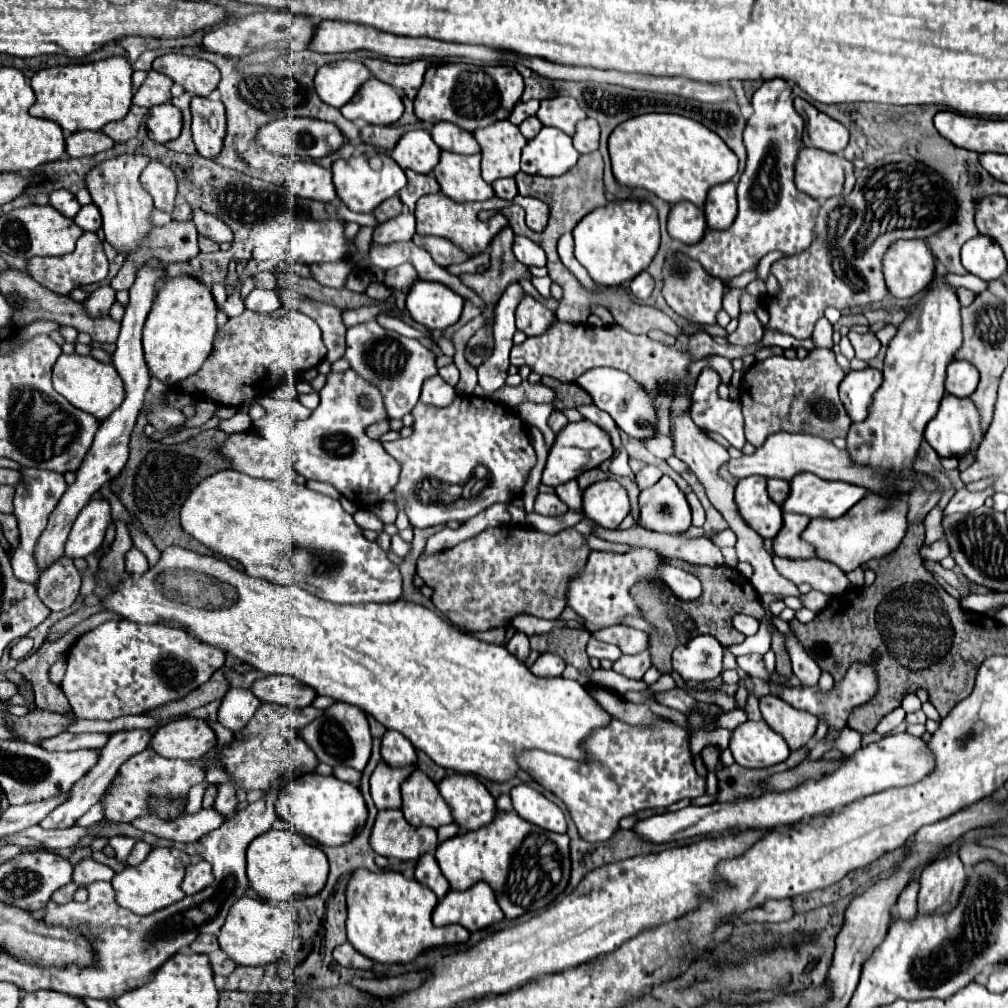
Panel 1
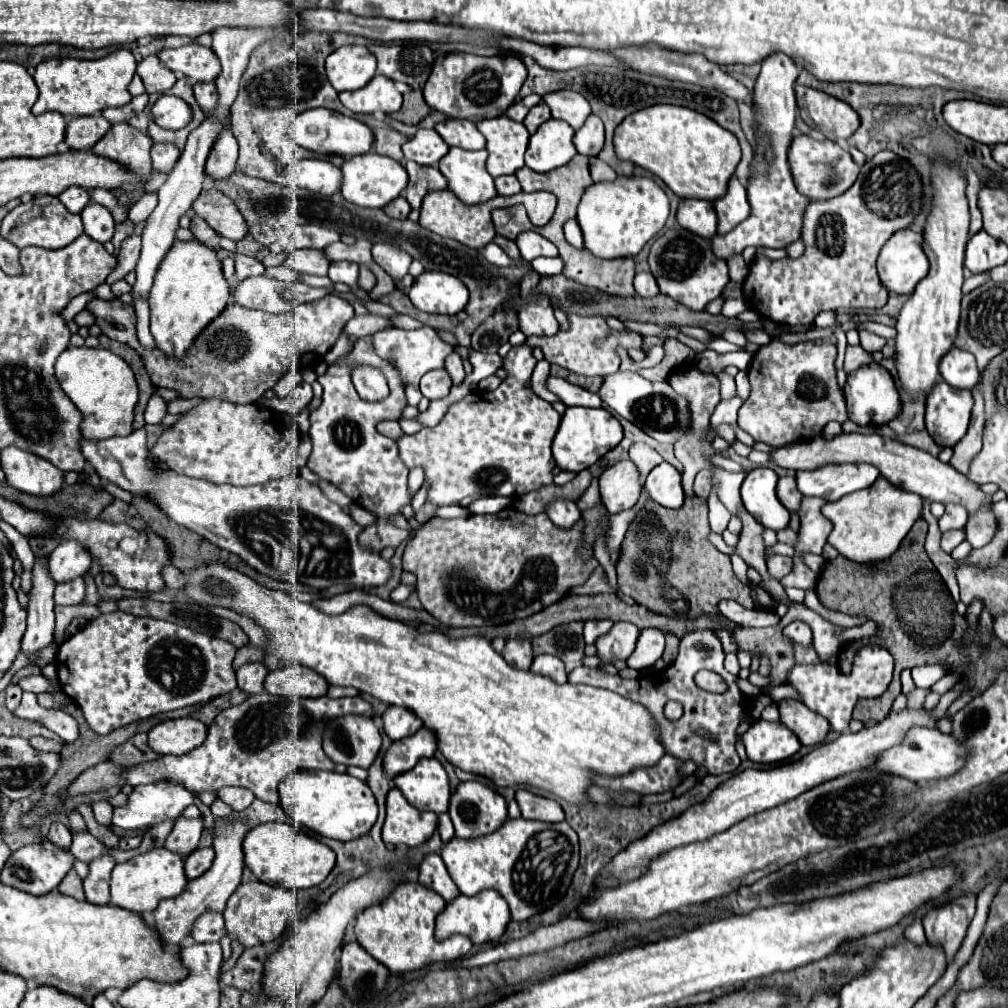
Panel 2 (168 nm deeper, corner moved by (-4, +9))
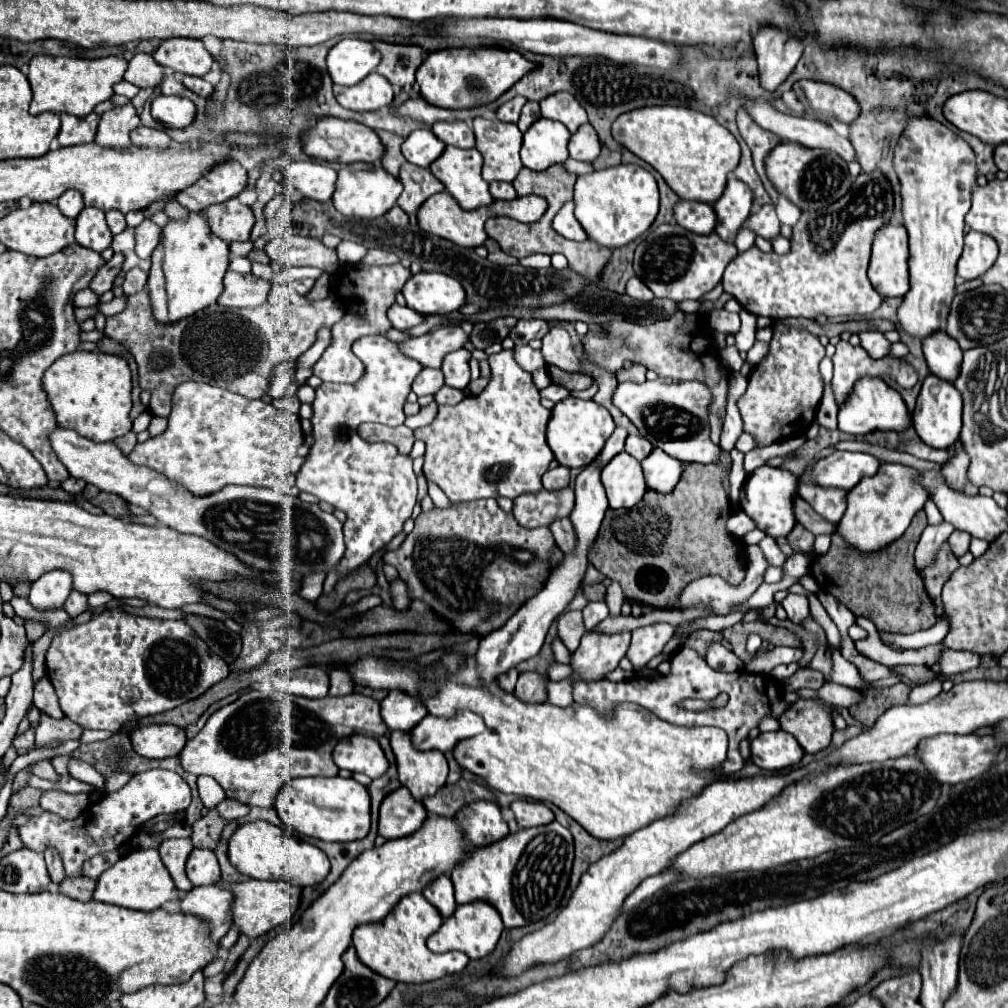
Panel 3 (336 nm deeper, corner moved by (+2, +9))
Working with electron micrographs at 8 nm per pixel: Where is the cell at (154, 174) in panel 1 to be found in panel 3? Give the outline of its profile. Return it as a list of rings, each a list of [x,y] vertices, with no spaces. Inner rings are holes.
[[[139,126],[131,134],[131,144],[143,146],[143,148],[167,148],[167,146],[171,146],[171,138],[163,130]]]

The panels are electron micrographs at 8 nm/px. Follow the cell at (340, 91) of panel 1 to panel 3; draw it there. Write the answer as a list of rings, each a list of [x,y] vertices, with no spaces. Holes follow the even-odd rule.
[[[343,38],[327,54],[327,70],[333,84],[355,86],[367,74],[371,74],[381,60],[381,54],[371,46],[371,42],[359,38]]]

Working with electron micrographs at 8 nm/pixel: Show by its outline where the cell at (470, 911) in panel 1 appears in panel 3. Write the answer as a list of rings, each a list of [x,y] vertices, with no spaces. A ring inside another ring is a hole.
[[[475,900],[473,904],[463,904],[463,906],[457,906],[455,912],[443,920],[441,928],[429,936],[427,940],[427,946],[431,952],[449,952],[449,950],[459,950],[459,952],[465,952],[471,960],[477,960],[477,958],[483,958],[487,954],[493,952],[501,932],[503,932],[503,922],[501,922],[501,916],[497,914],[497,910],[489,904],[489,902],[483,902],[483,900]]]

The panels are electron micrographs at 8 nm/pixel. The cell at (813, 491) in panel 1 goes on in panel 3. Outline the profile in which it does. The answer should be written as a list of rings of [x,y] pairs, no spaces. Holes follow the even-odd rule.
[[[835,452],[811,466],[811,482],[827,488],[851,490],[865,476],[875,476],[881,462],[863,452]]]

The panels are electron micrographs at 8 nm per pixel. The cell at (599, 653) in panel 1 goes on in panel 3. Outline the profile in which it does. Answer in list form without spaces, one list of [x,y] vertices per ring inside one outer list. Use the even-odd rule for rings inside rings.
[[[589,602],[585,608],[583,608],[583,626],[585,630],[593,630],[605,616],[609,616],[609,612],[605,614],[605,604],[599,604],[599,602]]]

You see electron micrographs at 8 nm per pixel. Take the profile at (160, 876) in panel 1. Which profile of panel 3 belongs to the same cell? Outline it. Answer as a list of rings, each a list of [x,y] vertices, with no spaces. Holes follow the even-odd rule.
[[[137,848],[137,850],[127,852],[117,864],[107,868],[99,876],[93,898],[97,902],[105,902],[105,904],[115,904],[115,906],[131,908],[131,910],[151,912],[167,900],[179,900],[181,892],[177,890],[173,878],[169,876],[169,870],[161,862],[159,850],[157,848],[147,848],[147,850]]]

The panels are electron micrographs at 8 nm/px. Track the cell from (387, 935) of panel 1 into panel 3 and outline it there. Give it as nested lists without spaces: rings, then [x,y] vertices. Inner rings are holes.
[[[413,892],[403,896],[399,904],[381,922],[357,926],[353,930],[353,946],[361,962],[365,962],[367,966],[371,966],[371,970],[377,970],[379,974],[395,982],[421,984],[421,982],[437,980],[443,978],[445,974],[461,972],[469,962],[469,956],[463,952],[435,954],[427,948],[425,940],[441,926],[441,920],[443,918],[439,910],[431,902],[427,902],[423,894]]]

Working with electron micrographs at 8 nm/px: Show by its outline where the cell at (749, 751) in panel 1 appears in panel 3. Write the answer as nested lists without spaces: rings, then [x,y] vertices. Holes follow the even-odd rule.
[[[761,732],[751,740],[751,762],[763,770],[781,770],[801,760],[803,748],[799,742],[783,732]]]

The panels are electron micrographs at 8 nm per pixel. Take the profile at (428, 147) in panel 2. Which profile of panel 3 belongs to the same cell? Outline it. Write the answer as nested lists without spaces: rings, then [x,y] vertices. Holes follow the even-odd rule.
[[[427,128],[413,130],[401,146],[405,160],[421,168],[427,168],[433,160],[437,160],[443,150],[445,150],[445,144]]]

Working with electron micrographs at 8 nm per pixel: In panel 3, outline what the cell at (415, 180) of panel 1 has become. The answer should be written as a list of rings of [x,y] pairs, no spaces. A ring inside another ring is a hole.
[[[405,162],[399,170],[399,180],[403,184],[403,194],[401,198],[397,200],[397,204],[407,212],[407,214],[413,214],[417,212],[417,208],[431,196],[431,194],[437,194],[443,188],[443,184],[431,174],[429,168],[419,168],[419,166],[413,166],[409,162]]]

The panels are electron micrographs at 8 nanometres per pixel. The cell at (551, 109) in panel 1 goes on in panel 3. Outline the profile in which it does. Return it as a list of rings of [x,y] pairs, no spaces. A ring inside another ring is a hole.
[[[557,92],[541,100],[541,116],[565,124],[571,132],[587,122],[585,108],[571,94],[565,92]]]

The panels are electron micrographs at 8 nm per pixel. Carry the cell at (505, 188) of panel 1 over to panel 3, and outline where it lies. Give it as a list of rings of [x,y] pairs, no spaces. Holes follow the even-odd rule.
[[[491,182],[489,190],[491,190],[491,196],[495,200],[513,200],[513,198],[517,198],[517,192],[515,192],[513,184],[509,184],[509,182]]]

